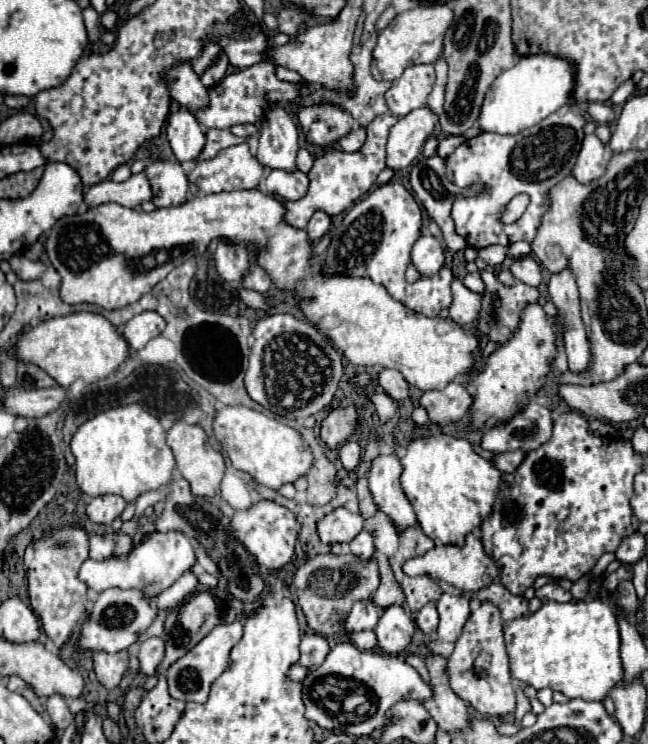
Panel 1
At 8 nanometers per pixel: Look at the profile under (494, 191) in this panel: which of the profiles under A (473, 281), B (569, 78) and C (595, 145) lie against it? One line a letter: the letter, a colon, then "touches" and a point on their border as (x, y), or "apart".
A: apart
B: touches (527, 127)
C: touches (577, 154)

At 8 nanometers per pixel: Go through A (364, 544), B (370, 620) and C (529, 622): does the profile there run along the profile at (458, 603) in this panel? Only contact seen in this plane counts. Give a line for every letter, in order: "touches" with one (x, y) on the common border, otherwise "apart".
A: apart
B: apart
C: apart

